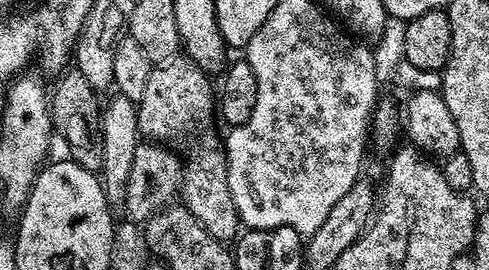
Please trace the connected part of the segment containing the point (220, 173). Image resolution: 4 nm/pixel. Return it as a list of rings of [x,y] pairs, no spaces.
[[[179,54],[176,55],[174,58],[165,61],[163,64],[156,64],[151,69],[151,73],[149,74],[149,82],[145,86],[145,94],[141,98],[141,102],[139,103],[138,110],[139,110],[139,130],[140,133],[148,141],[158,142],[160,145],[163,146],[174,146],[176,144],[178,151],[180,153],[183,152],[195,152],[192,154],[191,157],[187,160],[187,169],[182,169],[181,172],[181,200],[182,203],[187,207],[191,213],[195,217],[199,219],[201,222],[201,226],[205,226],[205,230],[209,233],[213,239],[221,240],[224,242],[231,242],[236,239],[240,235],[241,232],[241,225],[239,223],[239,215],[237,214],[237,206],[233,206],[233,196],[229,194],[229,182],[227,181],[227,153],[224,151],[222,147],[219,148],[211,148],[215,144],[215,140],[211,137],[211,115],[214,117],[217,112],[217,96],[216,93],[213,91],[213,84],[211,88],[211,80],[212,77],[208,75],[208,73],[204,72],[201,66],[197,66],[192,60],[188,60],[186,55]]]

